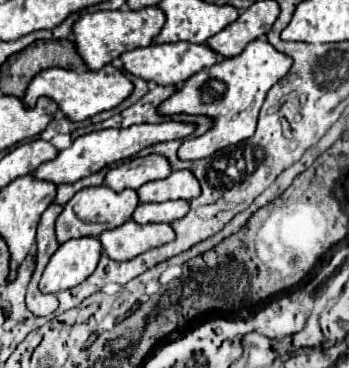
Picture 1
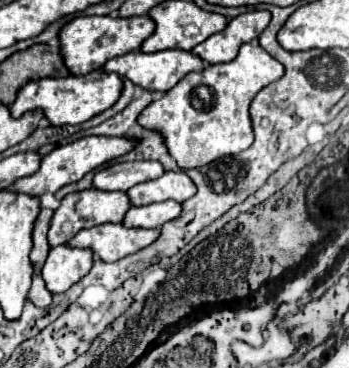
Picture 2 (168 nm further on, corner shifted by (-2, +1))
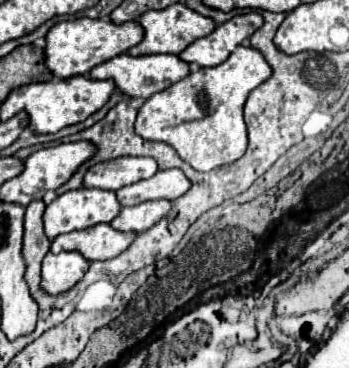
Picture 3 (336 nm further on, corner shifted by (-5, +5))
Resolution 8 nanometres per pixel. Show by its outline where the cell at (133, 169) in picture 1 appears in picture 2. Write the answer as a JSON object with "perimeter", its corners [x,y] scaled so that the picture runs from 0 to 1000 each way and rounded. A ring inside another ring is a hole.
{"perimeter":[[[381,438],[330,443],[272,470],[266,503],[289,519],[364,519],[398,497],[450,486],[473,470],[456,438]]]}

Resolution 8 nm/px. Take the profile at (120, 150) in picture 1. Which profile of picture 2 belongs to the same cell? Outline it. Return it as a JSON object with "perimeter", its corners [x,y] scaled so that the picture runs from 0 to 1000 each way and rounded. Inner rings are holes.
{"perimeter":[[[272,367],[221,378],[209,389],[192,389],[192,394],[175,394],[117,432],[117,454],[112,454],[106,470],[95,470],[83,481],[66,481],[66,486],[49,486],[43,492],[43,519],[49,524],[77,524],[77,530],[106,530],[106,535],[117,535],[123,524],[158,524],[175,508],[226,492],[255,465],[284,459],[301,443],[381,410],[393,394],[398,394],[398,378],[375,378],[375,372],[272,372]]]}

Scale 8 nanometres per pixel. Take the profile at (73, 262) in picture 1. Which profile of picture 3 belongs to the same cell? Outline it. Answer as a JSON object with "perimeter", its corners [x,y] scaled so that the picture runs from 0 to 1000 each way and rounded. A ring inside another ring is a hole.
{"perimeter":[[[178,682],[166,693],[138,688],[120,709],[120,791],[172,802],[206,785],[246,742],[252,709],[218,682]]]}

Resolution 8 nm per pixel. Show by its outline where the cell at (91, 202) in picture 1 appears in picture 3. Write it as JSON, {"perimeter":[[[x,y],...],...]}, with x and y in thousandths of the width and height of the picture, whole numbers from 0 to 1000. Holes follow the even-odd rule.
{"perimeter":[[[218,514],[218,519],[195,519],[172,535],[160,535],[143,557],[132,557],[126,573],[126,628],[138,639],[138,649],[166,644],[172,633],[201,633],[218,622],[246,622],[281,606],[315,606],[338,579],[344,579],[344,557],[338,541],[327,530],[327,519],[292,519],[292,514]]]}

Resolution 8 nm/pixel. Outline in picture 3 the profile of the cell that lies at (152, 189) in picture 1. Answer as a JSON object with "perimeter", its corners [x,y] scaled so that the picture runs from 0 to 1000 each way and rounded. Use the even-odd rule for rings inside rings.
{"perimeter":[[[470,459],[430,486],[338,514],[332,541],[344,557],[395,557],[430,541],[499,546],[521,535],[539,514],[544,514],[544,492],[516,459]]]}

